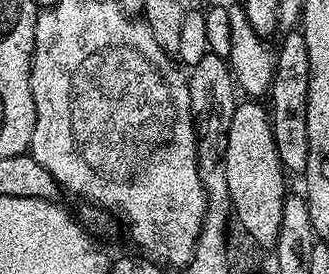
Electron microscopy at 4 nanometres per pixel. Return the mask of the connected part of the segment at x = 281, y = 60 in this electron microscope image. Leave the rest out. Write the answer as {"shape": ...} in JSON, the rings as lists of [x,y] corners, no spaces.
{"shape":[[[289,32],[281,42],[281,47],[276,47],[275,53],[277,63],[275,64],[275,76],[269,86],[267,95],[267,109],[269,112],[269,123],[271,132],[275,136],[275,148],[279,152],[279,160],[282,167],[290,175],[304,175],[307,168],[307,156],[309,155],[309,145],[307,144],[307,92],[309,91],[309,77],[311,76],[311,60],[307,56],[307,40],[300,32]]]}

